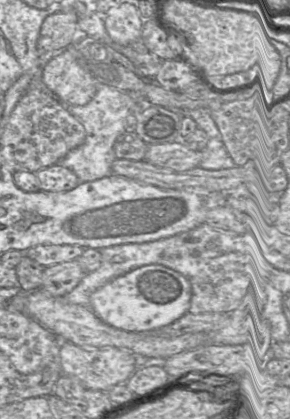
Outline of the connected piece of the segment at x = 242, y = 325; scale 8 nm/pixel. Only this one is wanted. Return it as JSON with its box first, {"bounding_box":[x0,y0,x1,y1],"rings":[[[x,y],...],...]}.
{"bounding_box":[205,289,273,370],"rings":[[[250,289],[243,297],[240,305],[231,312],[229,324],[216,332],[205,333],[209,335],[210,343],[219,345],[244,345],[250,344],[254,350],[256,358],[261,363],[261,369],[265,370],[265,364],[272,358],[273,340],[270,327],[257,306],[255,292]]]}

